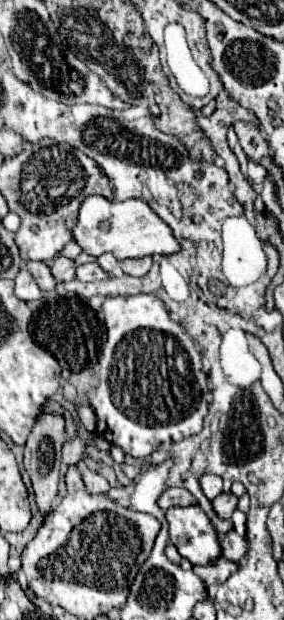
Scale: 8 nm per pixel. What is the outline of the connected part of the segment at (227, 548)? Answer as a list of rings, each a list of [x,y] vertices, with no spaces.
[[[231,529],[231,531],[223,537],[221,547],[223,547],[223,557],[229,559],[229,561],[233,561],[233,563],[239,563],[239,561],[247,555],[247,549],[249,549],[247,537],[237,535],[235,529]]]

